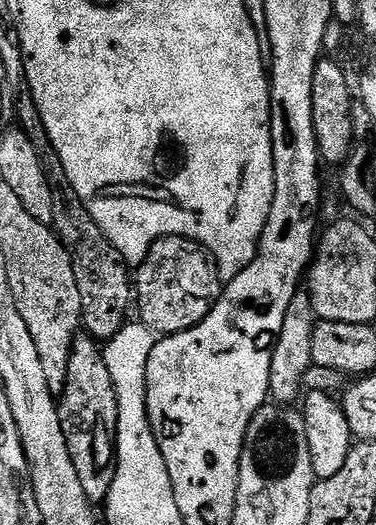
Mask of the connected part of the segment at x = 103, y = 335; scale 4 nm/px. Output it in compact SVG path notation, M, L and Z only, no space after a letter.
M27 89L17 91L16 126L25 132L25 136L35 145L45 170L47 181L53 187L53 222L57 238L73 257L75 269L75 285L79 285L79 301L81 302L81 321L84 330L98 341L108 341L119 333L127 322L125 314L131 311L131 300L135 291L131 286L131 271L123 256L117 252L115 245L107 241L103 229L95 225L91 213L79 201L75 189L69 187L67 173L63 169L63 161L55 153L51 141L47 137L47 129L39 117L39 109L33 100L33 94Z

